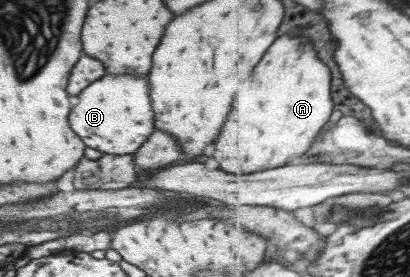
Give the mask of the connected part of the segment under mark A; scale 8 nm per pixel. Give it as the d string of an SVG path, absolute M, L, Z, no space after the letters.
M286 33L274 41L274 47L270 47L266 59L262 59L262 63L258 63L258 67L254 69L252 91L244 93L244 97L242 93L236 93L236 97L232 97L232 107L236 109L228 111L223 127L212 143L212 159L216 159L222 171L246 175L276 169L285 166L288 161L295 163L311 149L316 136L328 125L328 119L334 113L332 71L318 57L313 41L294 33Z

